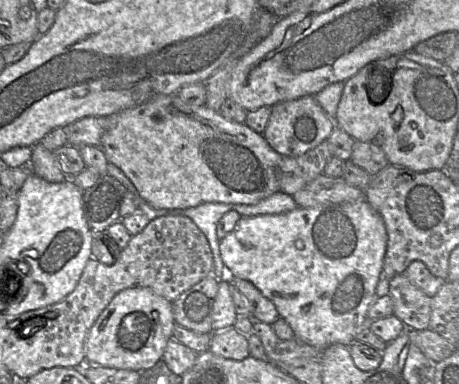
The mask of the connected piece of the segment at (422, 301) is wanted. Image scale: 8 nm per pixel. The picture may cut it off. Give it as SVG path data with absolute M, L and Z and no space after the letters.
M404 275L389 280L393 314L414 330L428 329L431 316L431 297L412 284Z

